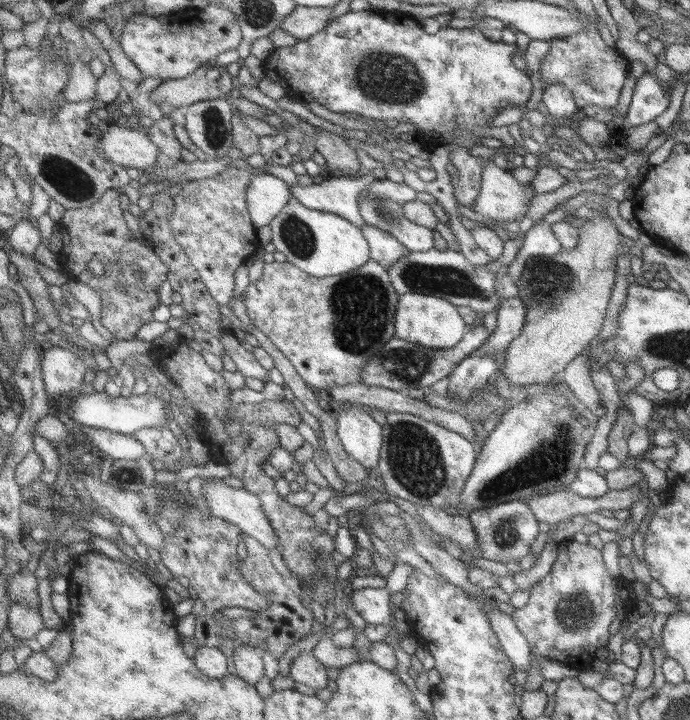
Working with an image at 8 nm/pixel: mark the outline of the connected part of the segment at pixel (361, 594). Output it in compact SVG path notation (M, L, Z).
M366 587L349 591L355 612L368 624L388 625L391 619L390 593L382 588Z

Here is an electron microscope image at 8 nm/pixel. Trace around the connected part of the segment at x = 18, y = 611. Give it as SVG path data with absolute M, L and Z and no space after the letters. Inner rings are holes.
M18 603L13 606L8 624L16 640L23 638L24 640L32 640L47 629L40 608L26 603Z

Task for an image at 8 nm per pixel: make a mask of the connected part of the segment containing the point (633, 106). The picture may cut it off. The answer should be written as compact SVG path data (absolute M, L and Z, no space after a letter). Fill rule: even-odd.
M644 73L638 79L627 108L626 126L638 127L648 124L668 108L670 99L666 96L658 81L648 73Z

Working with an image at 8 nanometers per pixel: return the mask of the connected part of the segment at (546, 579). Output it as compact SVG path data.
M577 541L562 546L560 548L560 556L553 563L550 571L534 584L530 590L530 598L522 609L518 608L511 614L511 618L515 622L517 629L524 634L531 648L530 666L527 668L526 682L523 688L528 692L540 691L545 678L541 675L541 660L568 660L572 658L572 664L576 666L584 666L586 662L590 664L590 660L594 658L598 648L608 646L610 635L610 625L616 620L618 600L622 600L620 591L622 589L632 590L632 579L624 574L612 578L604 561L602 553L589 543L578 544Z

